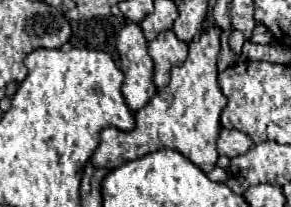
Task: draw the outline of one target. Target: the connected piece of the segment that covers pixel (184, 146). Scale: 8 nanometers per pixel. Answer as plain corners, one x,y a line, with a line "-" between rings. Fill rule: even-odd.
207,26
197,40
189,42
189,56
181,66
171,68
171,82
159,88
149,104
135,112
137,128
123,132
117,128
105,128
101,132
101,144
91,156
93,166
115,170
131,160
143,158
151,152
171,148
189,158
203,172
211,172
217,164
217,138
221,132
221,110
227,104
227,96
217,82
217,54
219,54
221,28

